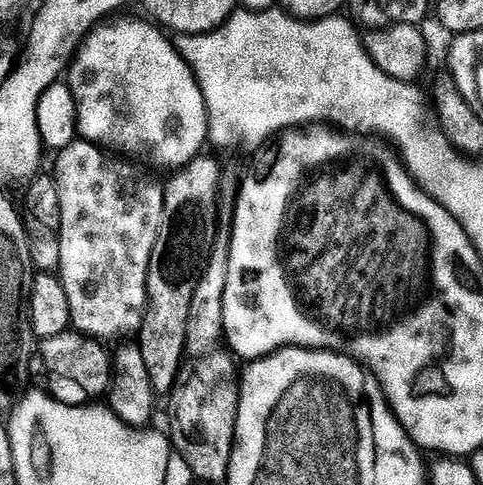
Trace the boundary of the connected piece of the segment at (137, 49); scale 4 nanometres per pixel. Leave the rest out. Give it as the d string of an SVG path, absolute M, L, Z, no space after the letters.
M148 20L112 21L98 24L89 33L67 73L67 84L77 104L80 136L106 150L114 149L129 157L138 157L157 169L176 171L182 165L194 161L204 150L201 148L207 145L209 116L205 114L201 89L188 63L178 53L176 44L172 40L168 41L156 24Z

